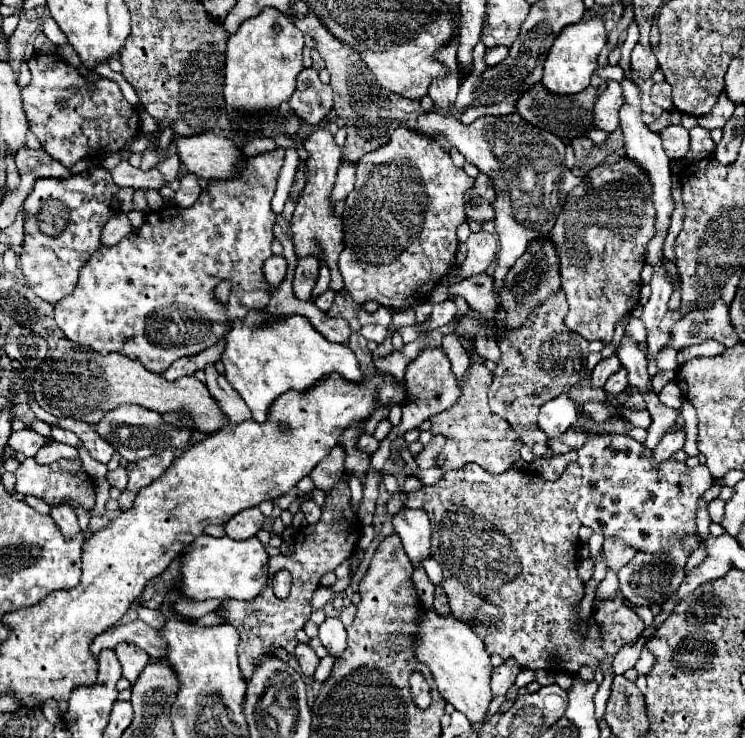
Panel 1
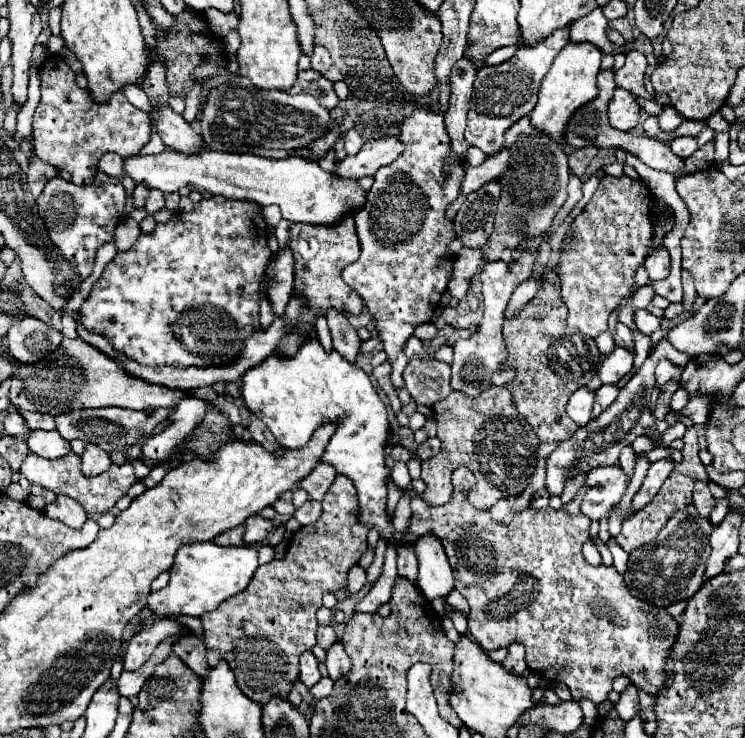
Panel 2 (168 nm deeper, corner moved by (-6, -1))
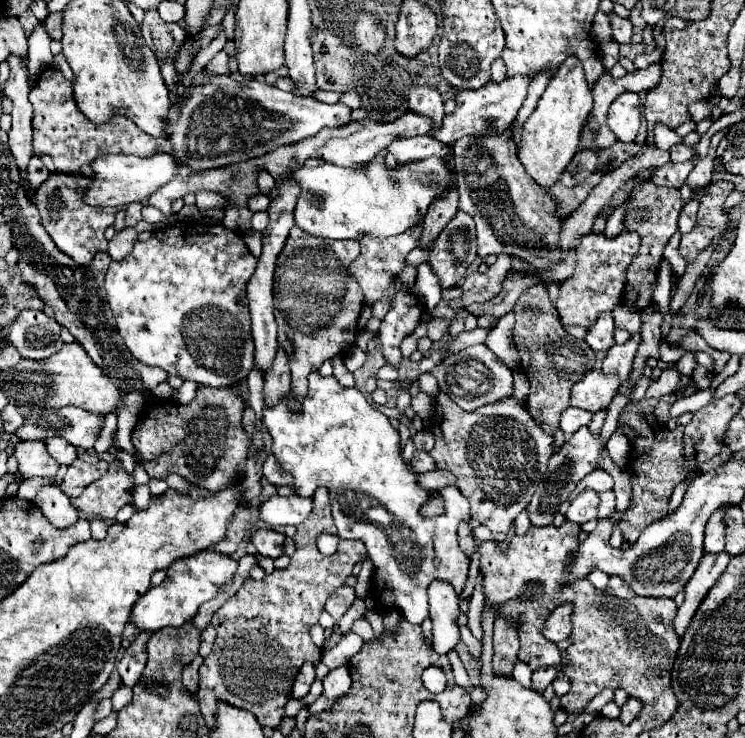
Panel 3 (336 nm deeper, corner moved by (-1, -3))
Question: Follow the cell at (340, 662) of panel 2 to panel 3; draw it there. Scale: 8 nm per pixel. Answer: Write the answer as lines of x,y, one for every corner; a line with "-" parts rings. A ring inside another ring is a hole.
338,667
338,671
330,671
330,675
322,683
324,683
324,693
322,693
322,697
318,697
318,701
314,705
308,707
310,715
328,711
340,697
344,697
348,693
350,683
352,683
348,667

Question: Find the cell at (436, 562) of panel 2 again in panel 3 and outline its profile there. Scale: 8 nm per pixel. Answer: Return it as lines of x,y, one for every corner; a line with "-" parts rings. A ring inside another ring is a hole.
442,581
430,585
428,597
430,597
430,619
434,623
432,649
438,655
446,655
460,641
460,629
456,625
456,619
460,615
458,599
454,599
454,591
450,591
450,587
446,587
446,583

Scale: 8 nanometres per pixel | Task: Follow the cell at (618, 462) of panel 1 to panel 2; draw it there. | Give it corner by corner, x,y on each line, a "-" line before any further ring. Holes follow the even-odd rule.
617,463
591,469
585,481
587,493
583,497
581,511
591,521
599,521
603,513
609,513
621,501
629,483
631,483
631,477

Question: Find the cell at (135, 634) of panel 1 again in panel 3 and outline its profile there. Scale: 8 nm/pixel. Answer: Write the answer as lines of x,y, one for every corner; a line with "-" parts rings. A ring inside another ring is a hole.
196,657
194,663
190,663
190,667
184,667
182,675
184,675
184,687
190,691
190,693
196,693
198,691
198,669
202,665
202,657

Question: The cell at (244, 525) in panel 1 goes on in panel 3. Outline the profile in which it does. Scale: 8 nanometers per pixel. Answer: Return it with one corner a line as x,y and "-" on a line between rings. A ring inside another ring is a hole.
258,529
250,537
256,551
262,557
270,557
270,559
278,559
284,553
284,539
286,537
282,533
276,533
274,529

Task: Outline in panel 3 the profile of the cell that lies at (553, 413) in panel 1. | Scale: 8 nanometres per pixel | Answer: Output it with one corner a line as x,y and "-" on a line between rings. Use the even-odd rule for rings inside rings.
592,369
572,387
570,405
590,413
598,413
600,409
608,409
610,401
618,395
620,385
622,381
616,373
604,375
602,371

